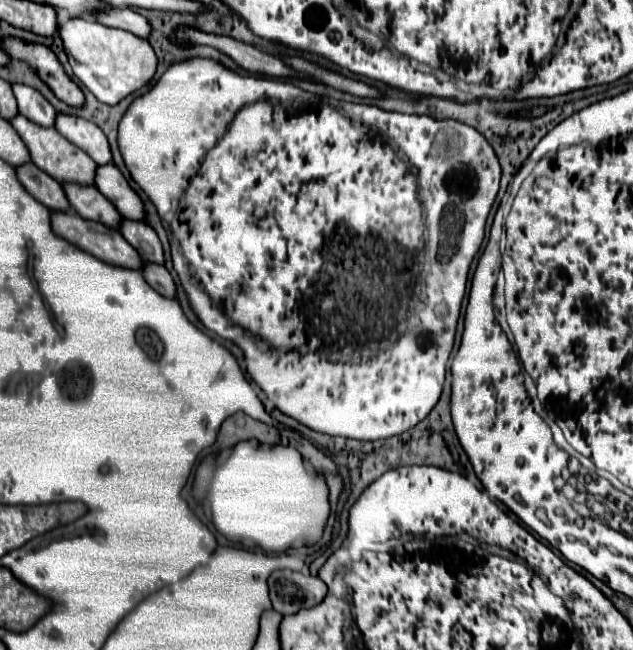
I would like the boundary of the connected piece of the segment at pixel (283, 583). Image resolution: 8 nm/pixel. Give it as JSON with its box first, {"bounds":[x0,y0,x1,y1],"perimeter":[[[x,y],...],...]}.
{"bounds":[269,570,327,616],"perimeter":[[[291,570],[273,572],[269,578],[269,590],[273,608],[283,616],[297,614],[301,608],[313,608],[327,594],[323,580]]]}

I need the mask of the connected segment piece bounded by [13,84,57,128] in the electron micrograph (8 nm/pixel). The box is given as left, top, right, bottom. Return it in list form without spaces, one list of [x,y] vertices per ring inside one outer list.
[[[13,84],[13,94],[17,98],[21,116],[27,116],[31,122],[37,122],[39,126],[55,126],[57,110],[37,90],[23,84]]]

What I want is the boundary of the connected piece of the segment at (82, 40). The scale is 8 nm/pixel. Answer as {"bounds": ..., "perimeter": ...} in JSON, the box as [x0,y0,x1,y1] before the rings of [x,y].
{"bounds":[59,18,157,106],"perimeter":[[[77,18],[61,24],[59,36],[65,44],[65,54],[69,58],[73,74],[99,102],[105,102],[109,106],[119,104],[123,98],[143,88],[157,70],[157,56],[151,44],[119,28],[109,28],[95,20]]]}

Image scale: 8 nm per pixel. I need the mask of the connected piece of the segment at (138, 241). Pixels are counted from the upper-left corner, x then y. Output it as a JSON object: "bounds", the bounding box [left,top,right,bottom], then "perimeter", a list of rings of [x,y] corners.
{"bounds":[119,220,165,264],"perimeter":[[[123,220],[119,230],[121,230],[123,238],[125,238],[147,262],[155,262],[155,264],[163,264],[163,262],[165,262],[159,236],[157,236],[157,232],[155,232],[149,224],[133,222],[133,220]]]}

